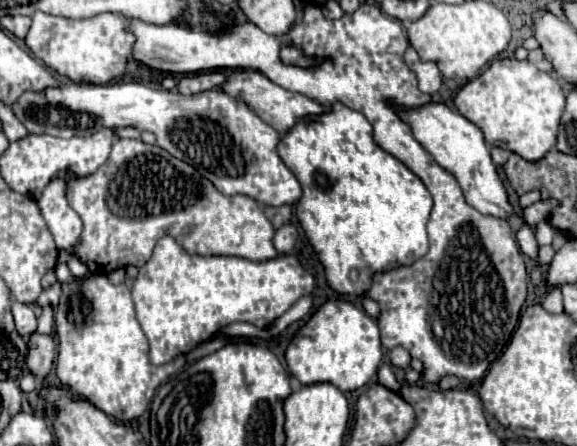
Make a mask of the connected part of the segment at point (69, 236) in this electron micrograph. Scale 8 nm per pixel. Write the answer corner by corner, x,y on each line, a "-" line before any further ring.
50,180
38,198
38,206
56,240
56,246
60,250
70,250
82,234
82,220
66,200
66,180

